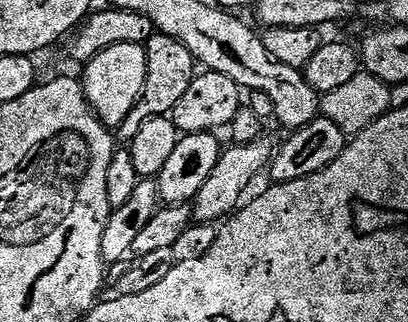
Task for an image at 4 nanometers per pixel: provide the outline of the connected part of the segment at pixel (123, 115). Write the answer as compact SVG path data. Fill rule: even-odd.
M113 41L84 64L83 86L86 98L89 99L103 123L117 129L133 111L133 107L145 92L147 77L147 57L144 46L137 41Z

